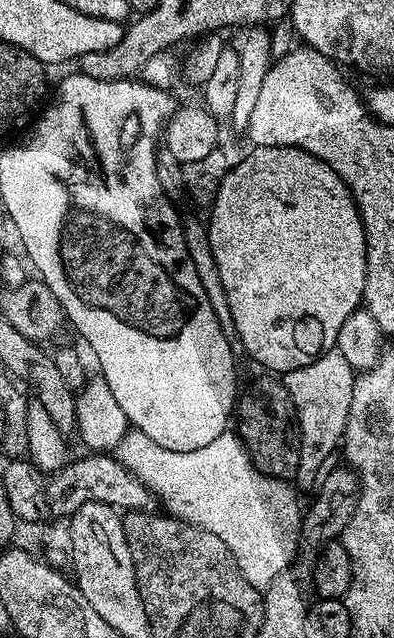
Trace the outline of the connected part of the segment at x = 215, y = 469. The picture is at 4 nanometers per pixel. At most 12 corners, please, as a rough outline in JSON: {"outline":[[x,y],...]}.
{"outline":[[130,429],[116,458],[165,514],[216,533],[264,589],[303,508],[237,434],[180,453]]}

